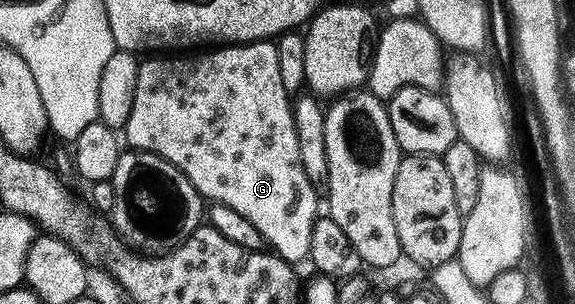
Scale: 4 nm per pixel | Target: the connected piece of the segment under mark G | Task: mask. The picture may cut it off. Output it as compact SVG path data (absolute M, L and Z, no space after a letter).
M274 40L227 43L222 47L212 48L210 51L195 51L190 55L151 55L140 60L137 91L133 95L133 111L129 111L129 119L125 126L125 141L126 144L127 141L131 144L128 146L132 150L140 153L152 153L173 163L173 167L181 170L189 179L189 183L193 183L193 187L208 202L233 207L233 211L237 211L237 215L245 215L245 219L249 219L249 223L253 223L253 227L257 227L264 242L278 256L292 263L308 260L309 243L313 239L313 223L321 213L321 197L320 194L319 197L315 194L318 193L317 187L313 183L309 183L309 175L305 175L305 167L301 165L301 147L297 147L293 101L285 91L285 83L281 83L281 67L277 63L277 47Z

